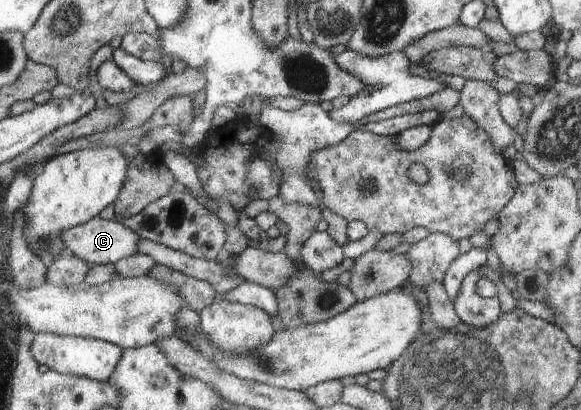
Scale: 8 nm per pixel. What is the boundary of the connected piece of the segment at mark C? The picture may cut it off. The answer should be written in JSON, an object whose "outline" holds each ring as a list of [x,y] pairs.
{"outline":[[[96,217],[79,228],[64,231],[63,237],[68,243],[69,252],[88,261],[92,266],[115,265],[121,260],[140,254],[143,240],[138,232],[126,226],[118,218],[108,220],[101,217]]]}

